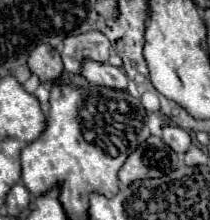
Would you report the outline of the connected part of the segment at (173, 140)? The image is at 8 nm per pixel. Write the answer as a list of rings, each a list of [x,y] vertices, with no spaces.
[[[165,125],[161,137],[177,153],[185,153],[189,149],[189,145],[191,145],[189,133],[185,129],[181,129],[181,127],[175,127],[175,125]]]

